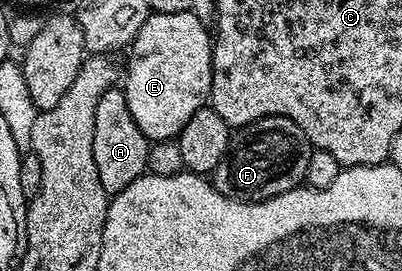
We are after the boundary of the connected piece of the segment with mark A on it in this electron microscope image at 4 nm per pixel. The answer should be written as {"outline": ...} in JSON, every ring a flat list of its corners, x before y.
{"outline":[[116,87,105,91,97,102,97,111,93,118,93,163,97,163,97,179,101,179,101,187,109,195,125,191,129,183,147,173,147,160,151,145,147,137,137,127,133,115,129,115,127,94]]}

